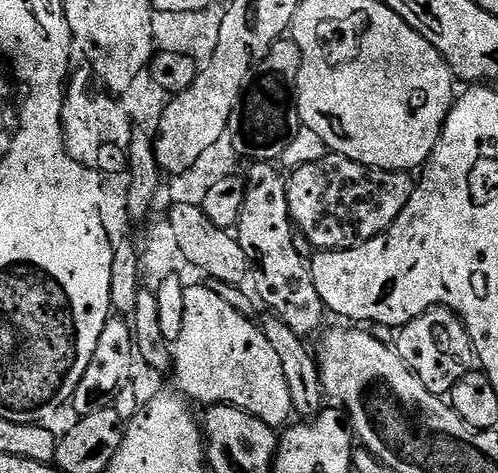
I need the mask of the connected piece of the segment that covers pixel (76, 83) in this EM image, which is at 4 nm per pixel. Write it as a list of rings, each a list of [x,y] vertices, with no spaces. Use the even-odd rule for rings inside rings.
[[[88,72],[72,74],[70,85],[75,89],[64,98],[62,109],[63,138],[70,157],[90,169],[97,169],[101,156],[99,149],[107,142],[128,150],[134,130],[128,104],[115,98],[105,89],[92,83]]]

